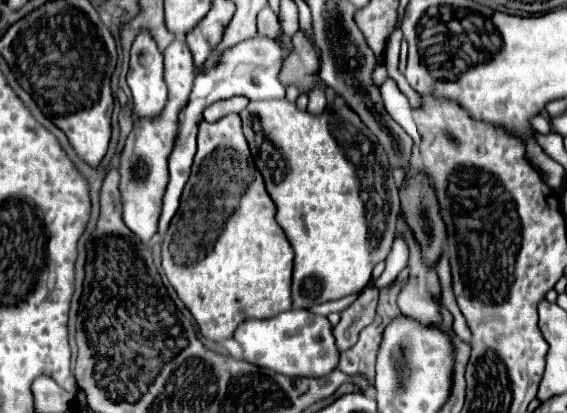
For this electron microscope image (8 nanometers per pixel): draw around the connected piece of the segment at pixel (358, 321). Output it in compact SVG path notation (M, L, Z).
M368 289L368 291L364 291L364 295L360 295L360 299L356 299L356 303L352 303L352 307L348 307L348 311L340 313L342 319L332 329L336 347L340 353L350 349L358 341L360 331L374 321L376 303L378 303L378 291Z

